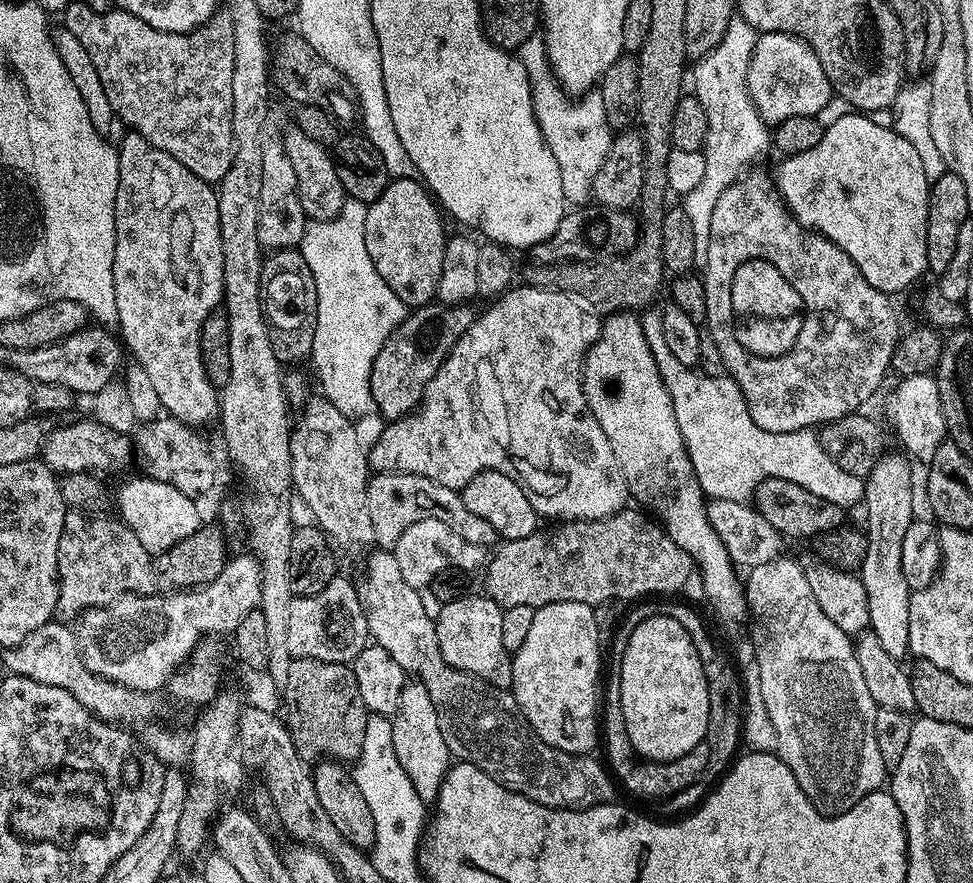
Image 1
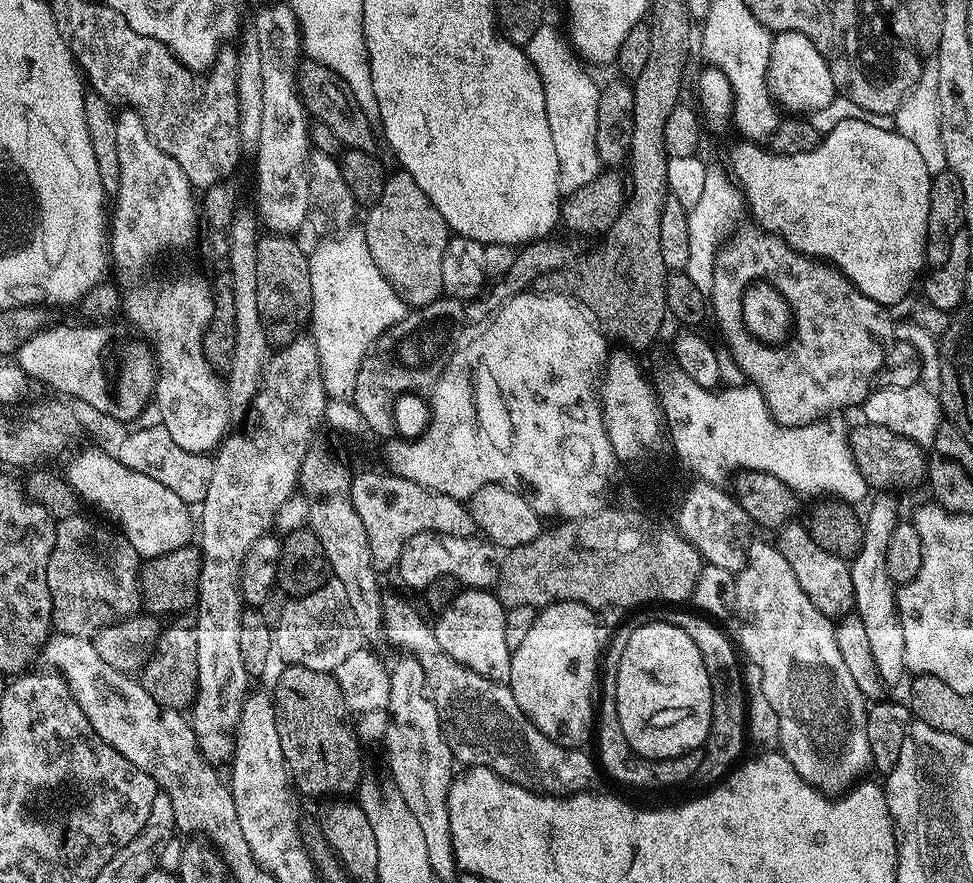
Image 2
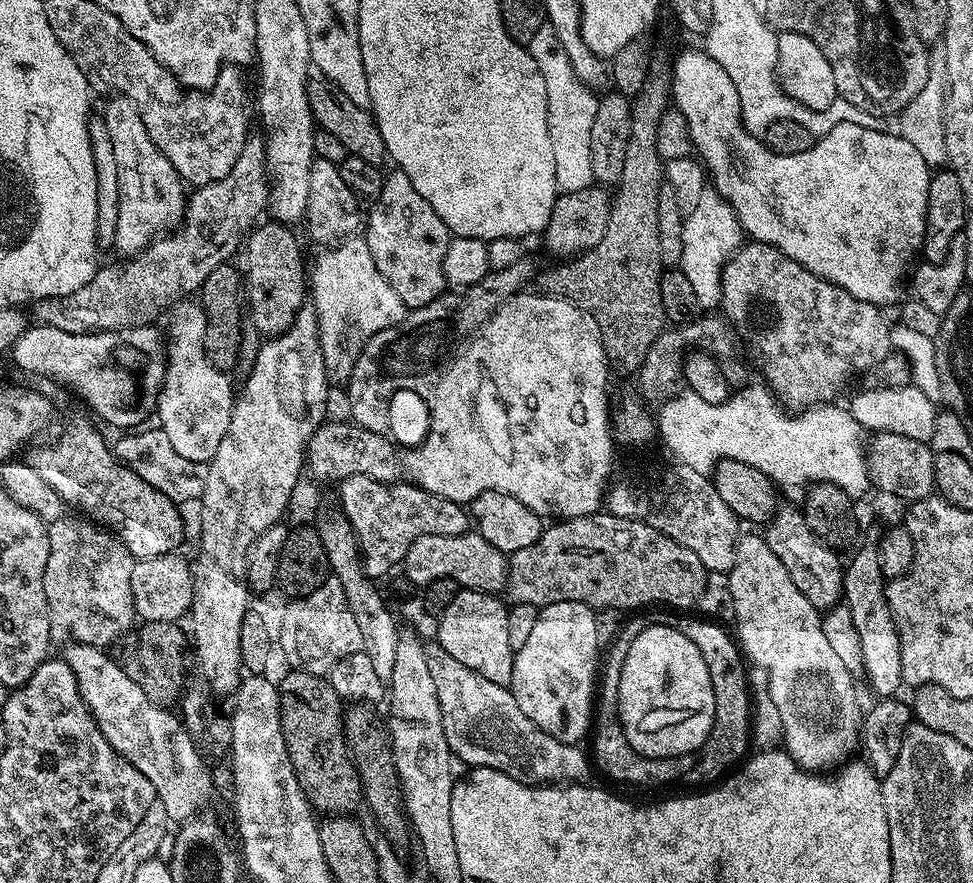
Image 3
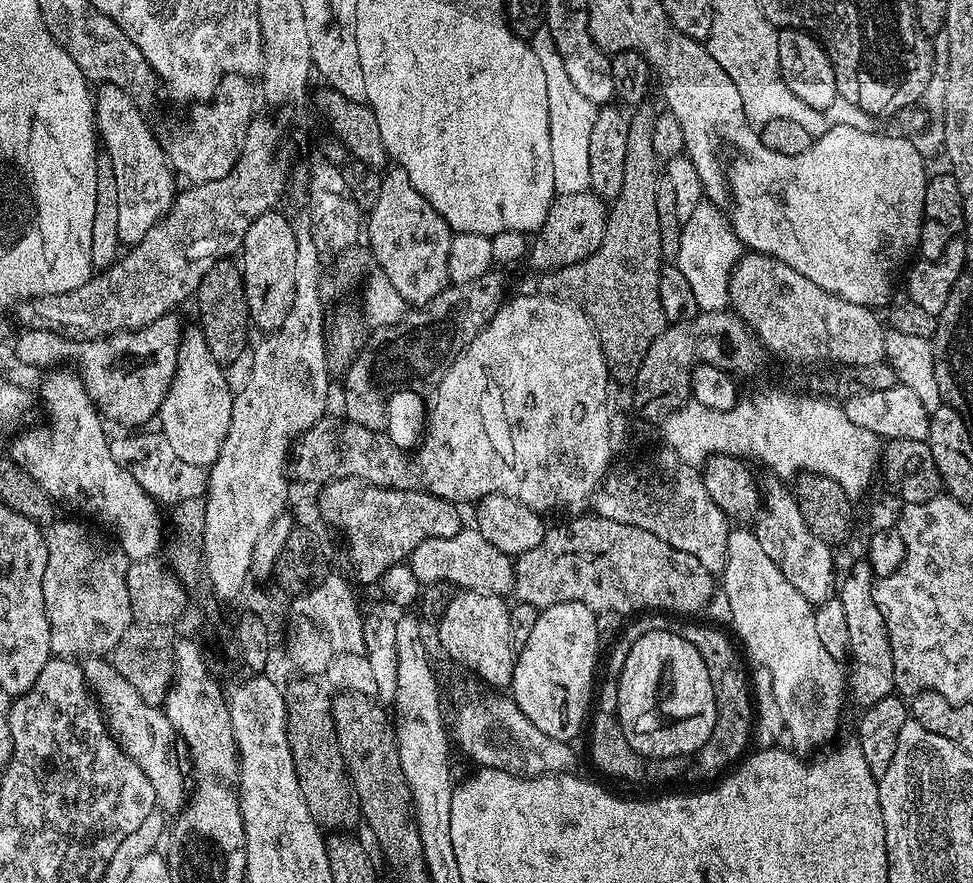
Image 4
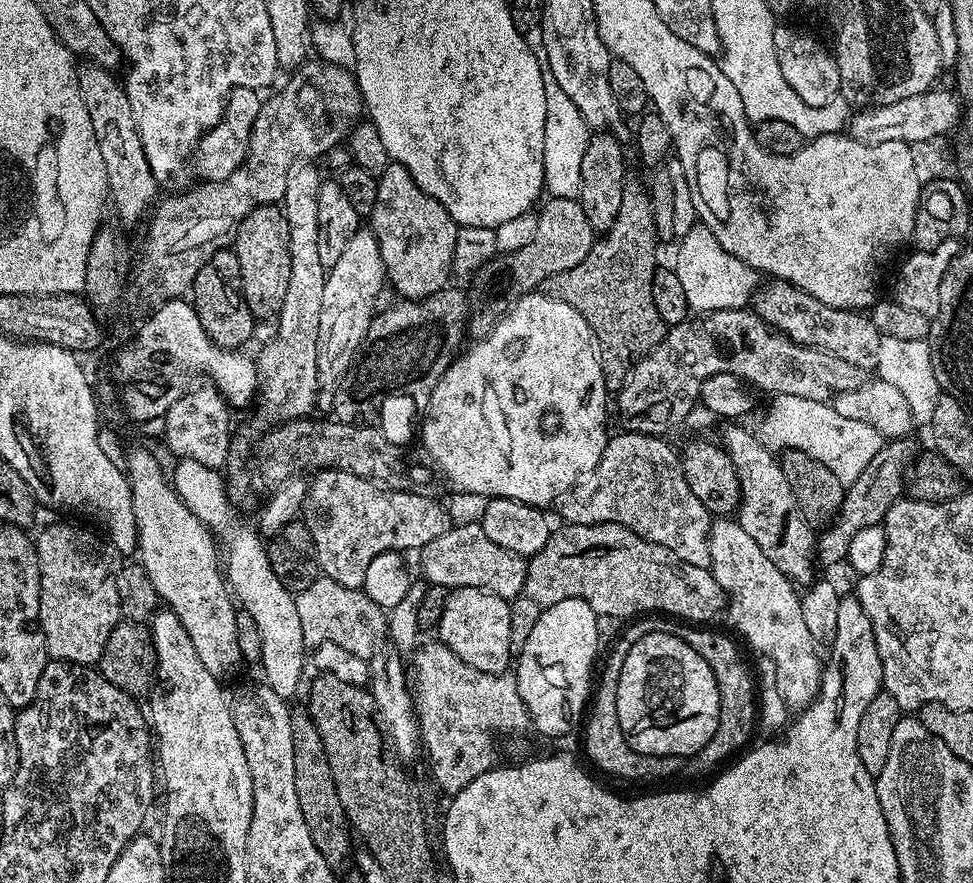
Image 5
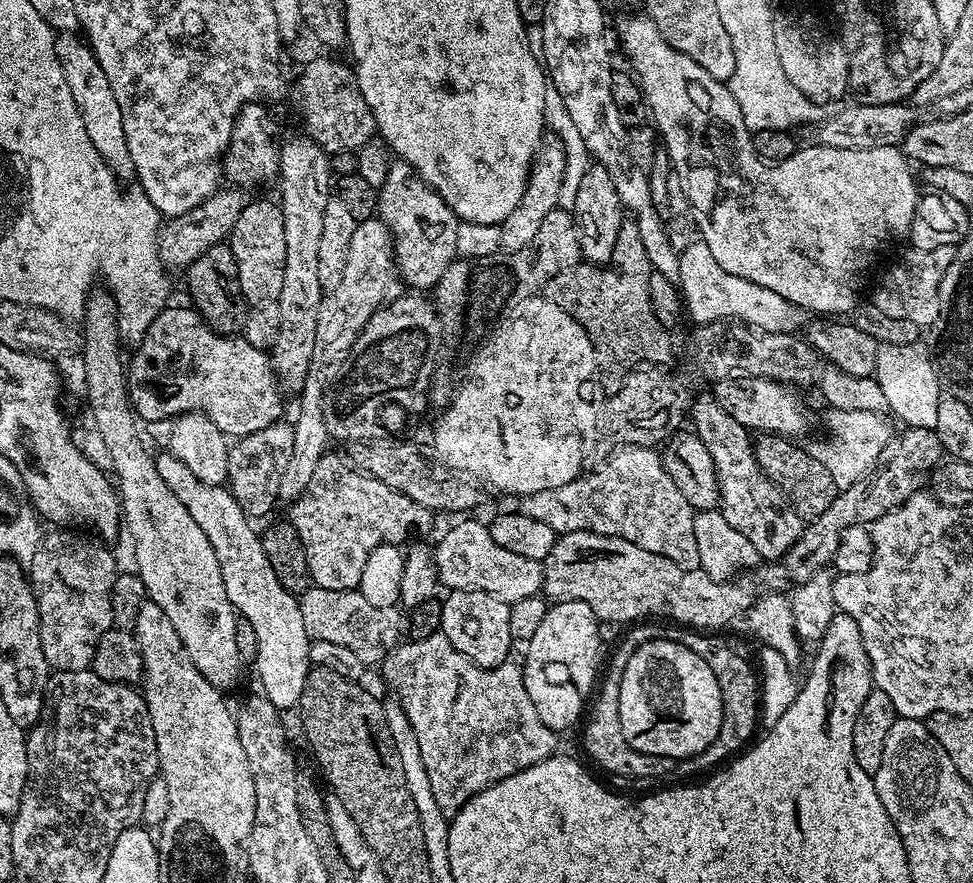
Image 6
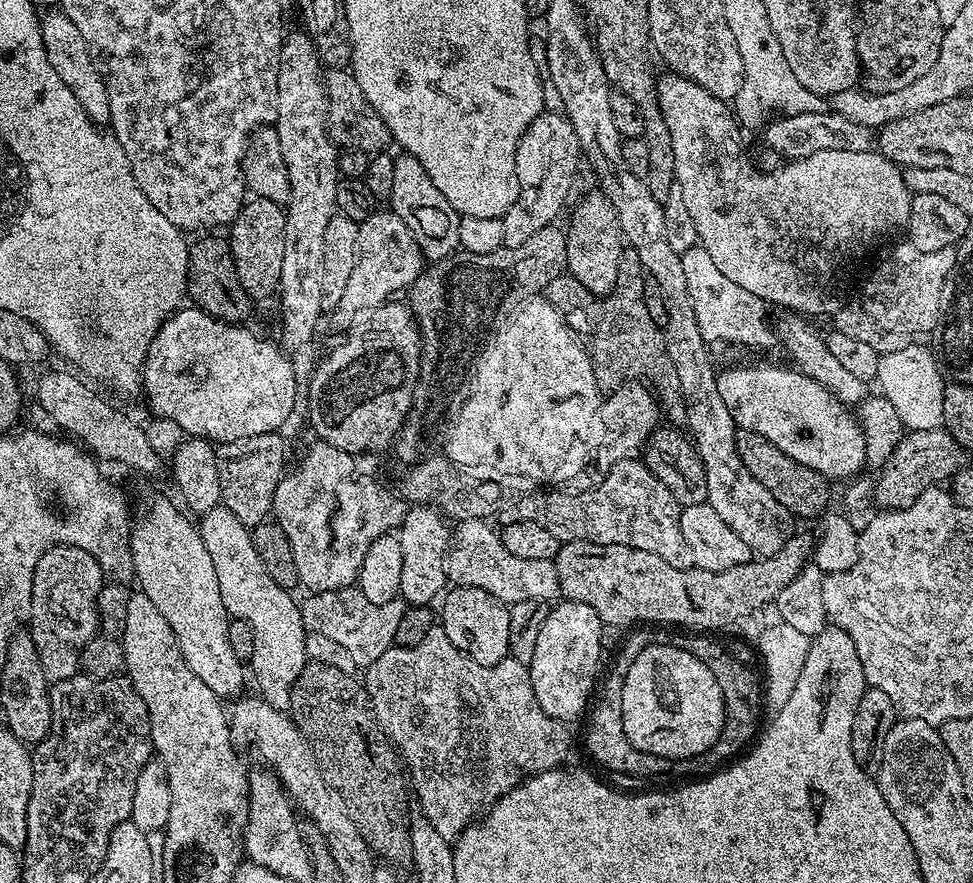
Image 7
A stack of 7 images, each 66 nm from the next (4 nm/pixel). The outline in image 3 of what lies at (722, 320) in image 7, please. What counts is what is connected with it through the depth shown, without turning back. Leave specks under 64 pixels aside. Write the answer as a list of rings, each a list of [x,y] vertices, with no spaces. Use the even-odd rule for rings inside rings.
[[[712,200],[712,204],[700,204],[700,212],[696,212],[696,216],[687,214],[692,220],[685,215],[682,258],[678,268],[686,274],[687,280],[691,281],[702,308],[715,309],[720,303],[720,269],[723,268],[725,260],[742,244],[740,222],[736,219],[735,209],[728,212],[728,208],[724,208],[724,204],[716,204],[716,200]]]

